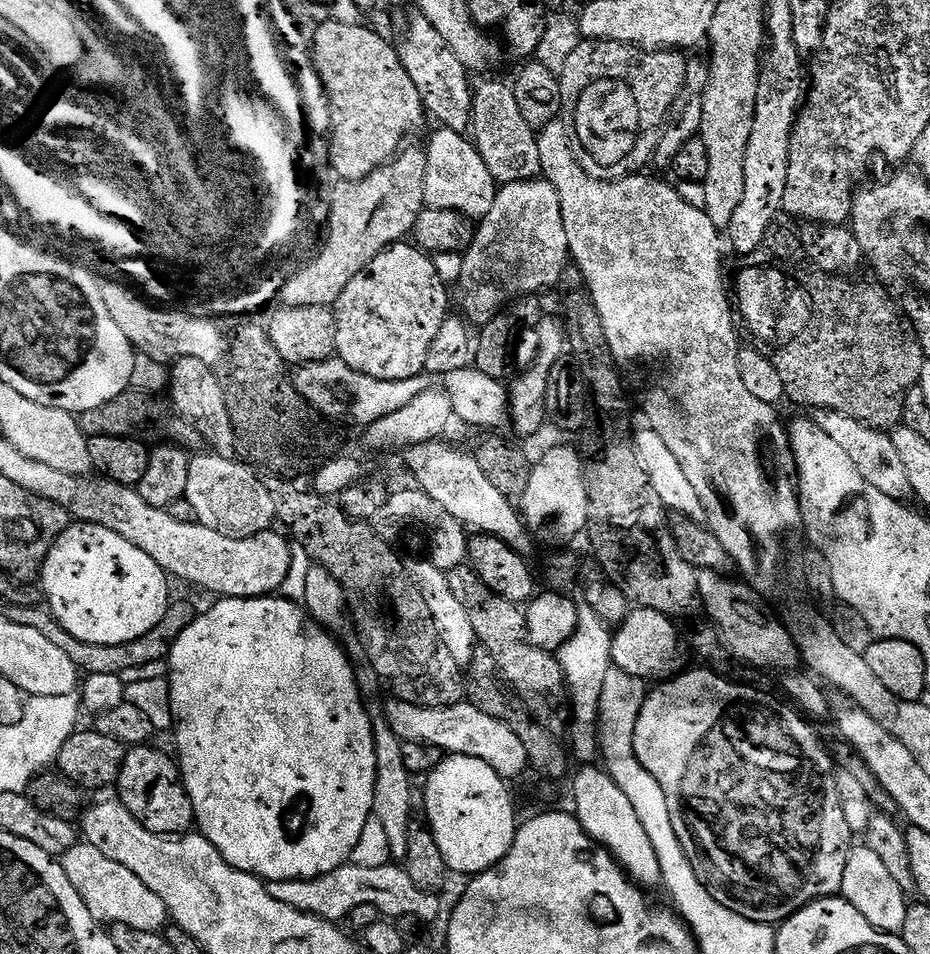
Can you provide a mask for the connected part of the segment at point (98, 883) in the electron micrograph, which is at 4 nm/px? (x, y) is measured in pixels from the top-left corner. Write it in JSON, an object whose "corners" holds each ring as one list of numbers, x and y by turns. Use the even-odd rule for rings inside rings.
{"corners":[[78,842,62,857,64,871,97,921,109,920,112,924,125,924,128,930,159,933,160,927,170,920,167,905,138,874,134,874,117,860,110,859,100,848,87,842]]}

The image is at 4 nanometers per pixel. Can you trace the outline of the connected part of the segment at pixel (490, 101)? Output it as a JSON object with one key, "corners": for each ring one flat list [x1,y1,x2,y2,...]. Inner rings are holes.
{"corners":[[486,82,475,89,473,107,477,109,474,142,492,176,502,184,537,179,543,173,539,135,517,107,515,89,500,82]]}

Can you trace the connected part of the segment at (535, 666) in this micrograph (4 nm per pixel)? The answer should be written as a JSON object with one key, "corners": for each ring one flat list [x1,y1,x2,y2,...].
{"corners":[[458,567,450,572,450,579,457,595,461,598,466,597,474,604,473,612,480,621,478,629,486,635,486,638,490,638,492,648,495,648,497,654,500,654,504,669,508,669,511,676,519,680,532,680,532,684,524,684,524,686,530,690,538,690,538,692,540,688,544,688,544,684,558,684,558,680,562,680,560,659,551,651,533,642,525,613,511,600,505,599,499,593,493,593,478,575,475,567]]}

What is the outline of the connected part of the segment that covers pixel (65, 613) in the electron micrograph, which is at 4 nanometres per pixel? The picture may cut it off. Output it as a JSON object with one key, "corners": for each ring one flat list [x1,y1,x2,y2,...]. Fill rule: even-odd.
{"corners":[[97,524,69,527,57,540,46,561,48,601,56,621,76,640,118,646,142,638,168,612,170,577,134,542],[80,527,80,528,76,528]]}

